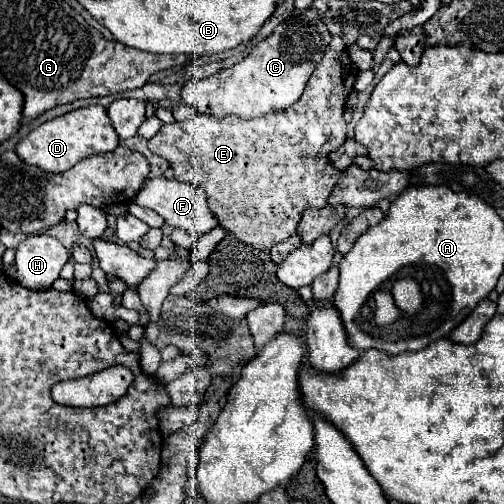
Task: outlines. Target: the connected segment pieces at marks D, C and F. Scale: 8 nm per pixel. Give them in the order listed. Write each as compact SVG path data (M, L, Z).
M88 106L88 108L72 110L64 116L44 122L42 126L32 130L26 138L22 138L16 144L16 152L30 166L38 166L46 172L66 172L78 160L82 160L90 154L110 152L116 146L118 146L118 134L112 128L106 108L104 106Z
M306 10L302 14L296 14L290 20L286 20L286 28L276 28L266 40L258 42L242 62L238 62L226 70L220 70L214 76L186 84L182 90L182 102L196 108L202 114L212 114L212 116L234 114L240 118L264 116L264 114L272 112L274 108L286 108L294 100L300 98L310 74L314 72L316 64L322 60L322 52L328 46L328 42L330 42L330 32L316 10Z
M148 178L144 182L144 188L134 198L134 202L146 208L152 208L164 218L166 224L170 224L172 228L182 228L196 238L210 232L218 224L216 216L210 212L206 204L206 192L188 182L178 182L178 180L168 180L168 178Z

